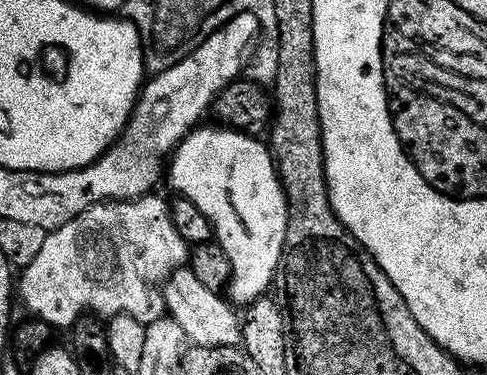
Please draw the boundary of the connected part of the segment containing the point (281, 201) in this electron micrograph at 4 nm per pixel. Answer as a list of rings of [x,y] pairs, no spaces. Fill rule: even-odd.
[[[212,124],[213,126],[200,125],[187,133],[183,137],[182,142],[175,147],[173,153],[169,158],[169,165],[166,167],[166,177],[171,177],[171,186],[176,195],[192,201],[204,213],[211,223],[211,228],[214,231],[214,241],[219,244],[221,249],[224,250],[225,256],[231,262],[231,276],[230,282],[226,285],[225,290],[229,295],[232,303],[238,304],[250,304],[255,299],[264,297],[268,293],[269,287],[275,280],[275,269],[279,263],[279,257],[281,256],[281,248],[283,247],[283,241],[285,240],[285,232],[287,231],[287,198],[283,195],[283,185],[279,182],[279,174],[275,170],[275,160],[271,157],[271,151],[266,145],[263,146],[255,138],[250,138],[250,133],[244,132],[242,129],[224,128],[219,124]]]

